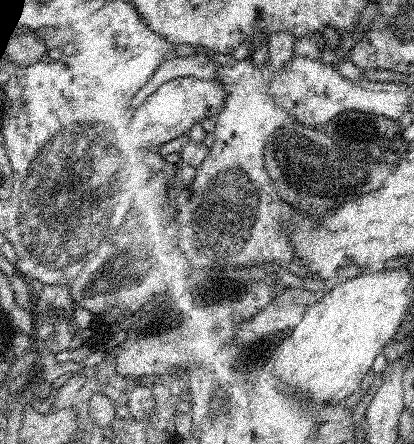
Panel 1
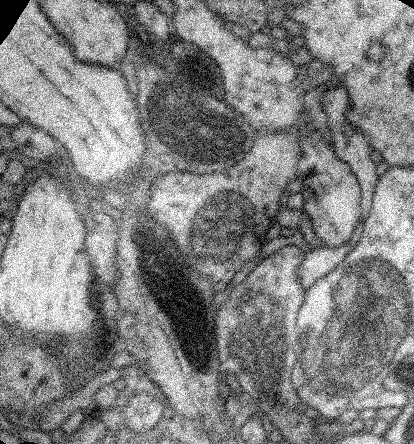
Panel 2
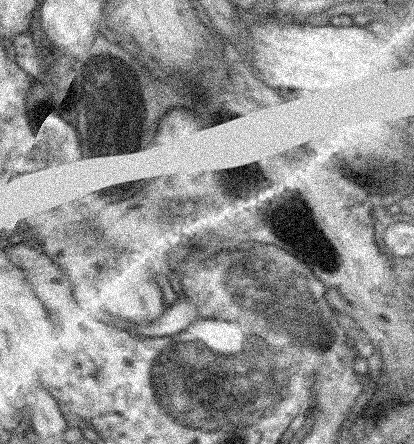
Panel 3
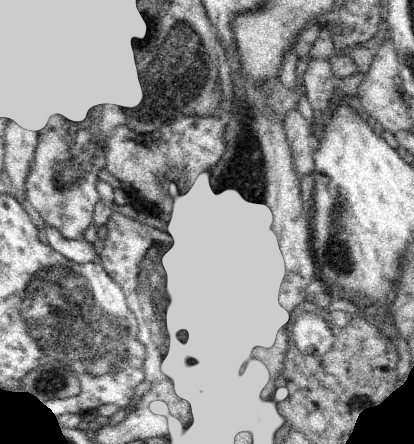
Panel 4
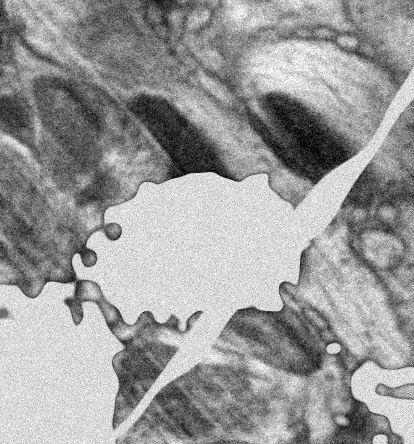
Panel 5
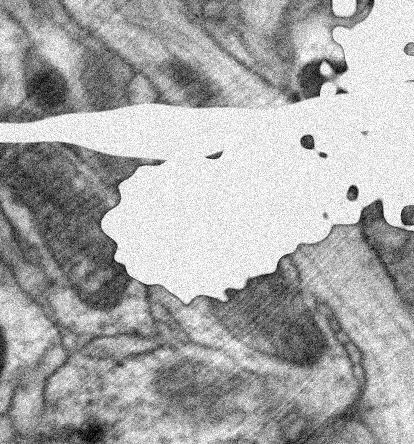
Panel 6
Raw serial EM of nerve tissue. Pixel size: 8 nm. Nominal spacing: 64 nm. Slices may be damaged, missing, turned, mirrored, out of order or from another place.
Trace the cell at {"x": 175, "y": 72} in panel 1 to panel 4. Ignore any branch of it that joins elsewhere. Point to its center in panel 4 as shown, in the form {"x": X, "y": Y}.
{"x": 21, "y": 134}

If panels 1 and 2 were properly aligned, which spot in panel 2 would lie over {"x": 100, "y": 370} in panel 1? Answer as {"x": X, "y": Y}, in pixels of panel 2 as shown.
{"x": 200, "y": 422}

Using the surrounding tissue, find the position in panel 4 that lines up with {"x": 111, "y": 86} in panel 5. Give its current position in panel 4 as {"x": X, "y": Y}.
{"x": 228, "y": 66}

